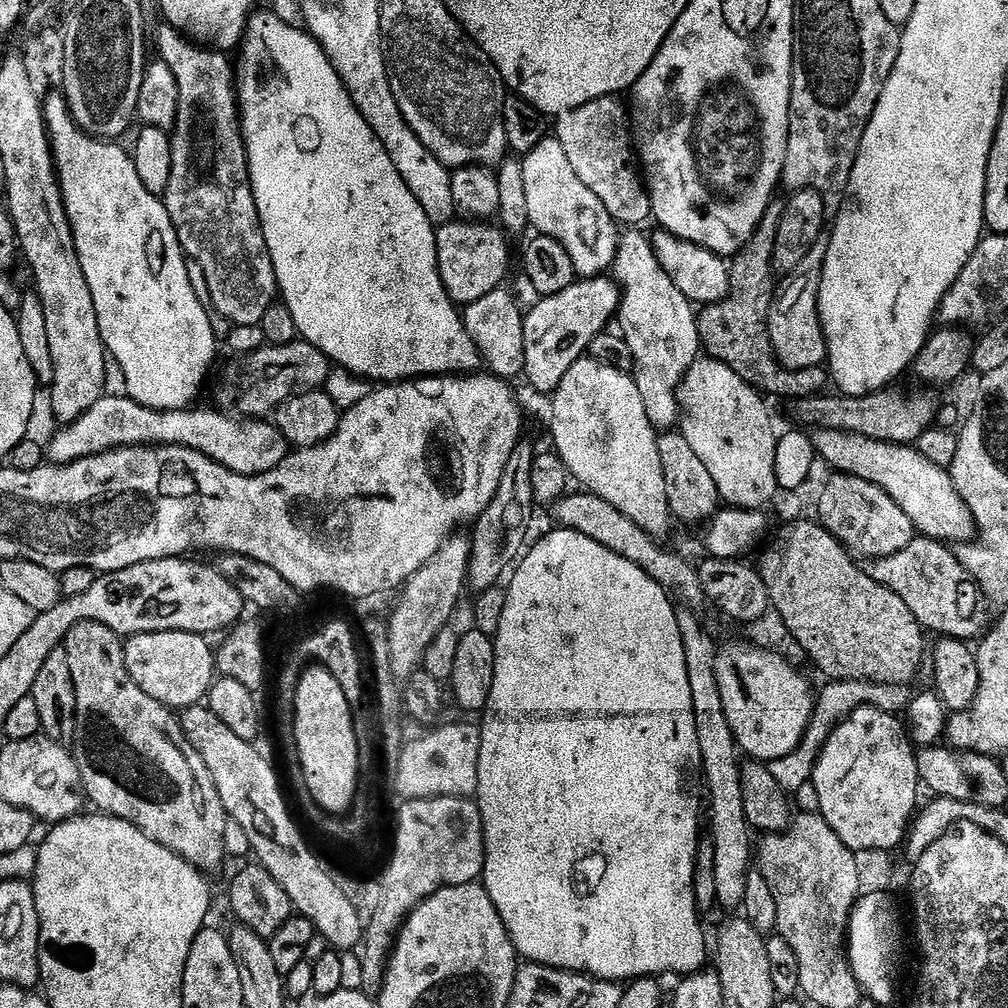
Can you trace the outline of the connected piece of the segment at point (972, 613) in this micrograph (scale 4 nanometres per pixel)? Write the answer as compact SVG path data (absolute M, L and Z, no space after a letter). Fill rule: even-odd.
M917 538L910 542L910 546L906 546L906 550L898 550L898 554L888 557L886 567L888 567L886 577L888 587L894 594L898 594L898 598L902 598L902 602L906 602L906 606L910 606L910 614L914 614L920 627L929 633L937 632L935 635L940 638L972 642L972 639L975 641L989 627L990 608L986 603L986 597L972 575L960 565L955 551L947 543Z

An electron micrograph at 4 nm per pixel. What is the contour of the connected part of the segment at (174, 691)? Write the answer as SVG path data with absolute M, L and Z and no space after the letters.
M140 632L137 636L127 637L123 641L126 652L126 670L130 678L150 698L162 702L167 708L173 710L183 710L195 708L209 695L209 688L217 679L216 657L213 645L207 644L203 635L194 632Z

